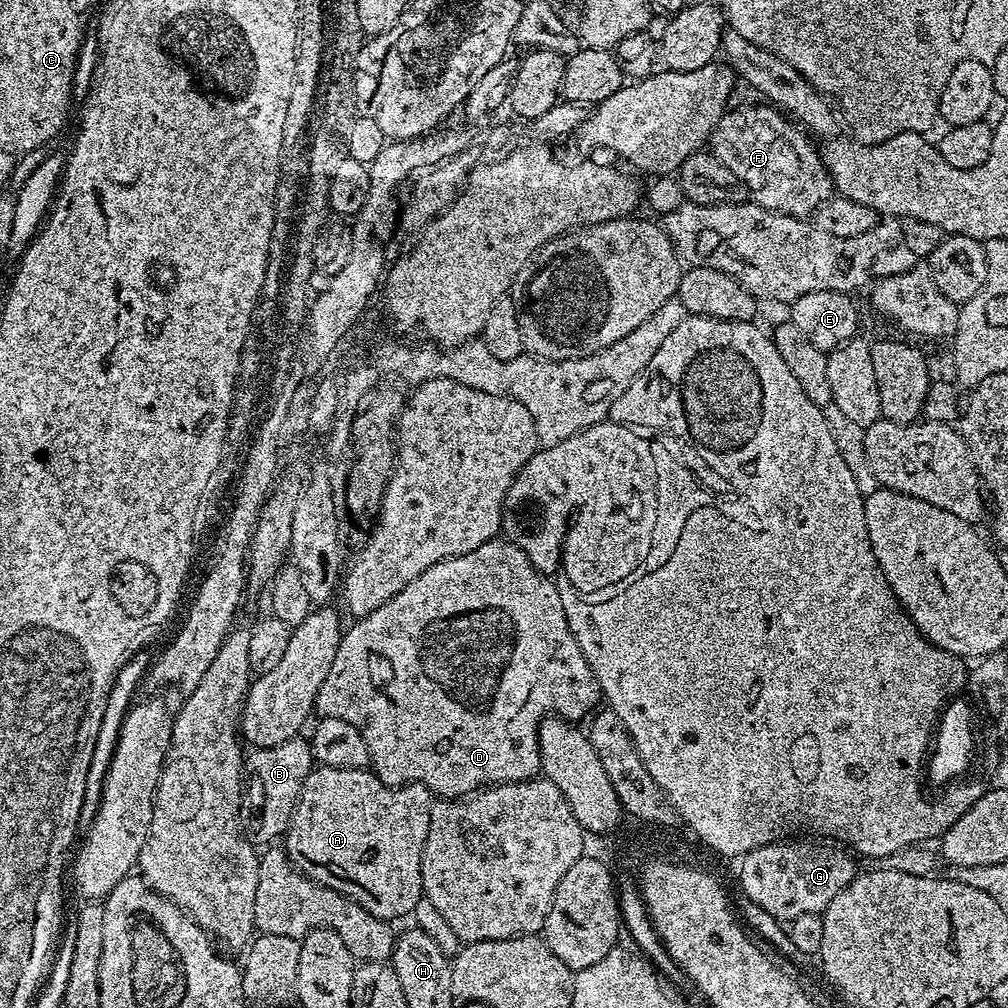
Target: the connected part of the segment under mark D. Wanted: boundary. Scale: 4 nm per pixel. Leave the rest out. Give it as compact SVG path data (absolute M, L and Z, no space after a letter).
M507 538L491 540L478 546L478 550L470 554L455 556L452 560L443 560L430 566L430 570L414 578L410 586L394 594L392 600L378 606L378 610L374 610L369 616L359 617L355 623L349 632L347 629L340 637L338 654L334 654L336 664L330 666L328 680L322 682L315 711L320 712L321 717L342 718L342 722L350 722L350 726L354 726L358 734L362 734L368 747L371 771L391 788L399 788L401 784L425 784L436 798L468 798L498 784L513 784L519 780L539 777L540 747L536 732L541 722L549 714L555 714L569 722L580 722L580 719L583 721L593 711L592 703L596 699L599 701L602 696L594 670L590 662L586 662L566 622L566 610L562 610L562 598L558 598L556 580L539 572L527 554Z

